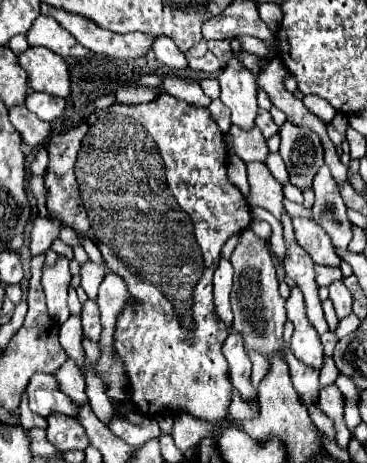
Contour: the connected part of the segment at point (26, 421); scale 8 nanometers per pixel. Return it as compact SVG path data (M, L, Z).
M25 392L22 394L21 402L19 405L19 424L23 428L31 428L31 426L39 426L39 428L45 428L47 426L47 420L35 412L31 412L28 406L28 397Z

